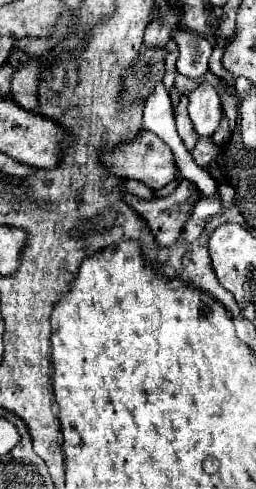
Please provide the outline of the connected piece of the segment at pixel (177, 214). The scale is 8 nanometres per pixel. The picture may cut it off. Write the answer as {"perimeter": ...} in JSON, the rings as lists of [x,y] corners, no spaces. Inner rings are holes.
{"perimeter":[[[193,182],[185,184],[187,184],[185,188],[177,188],[175,194],[167,198],[143,200],[131,194],[125,196],[125,200],[133,206],[133,210],[145,218],[145,222],[149,224],[161,246],[173,246],[181,238],[185,222],[193,212],[195,206],[193,190],[197,188]]]}

